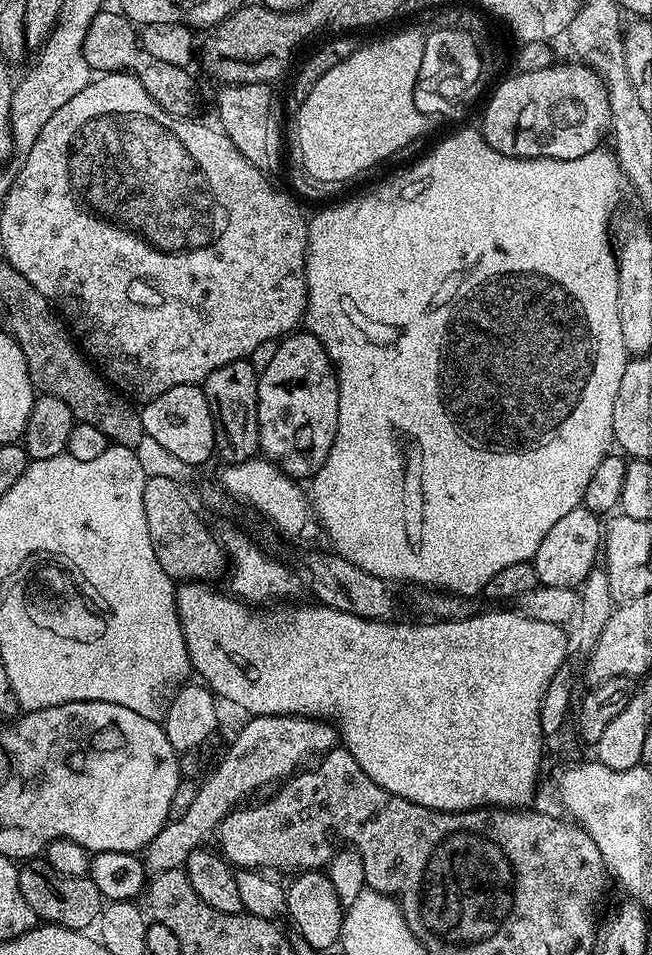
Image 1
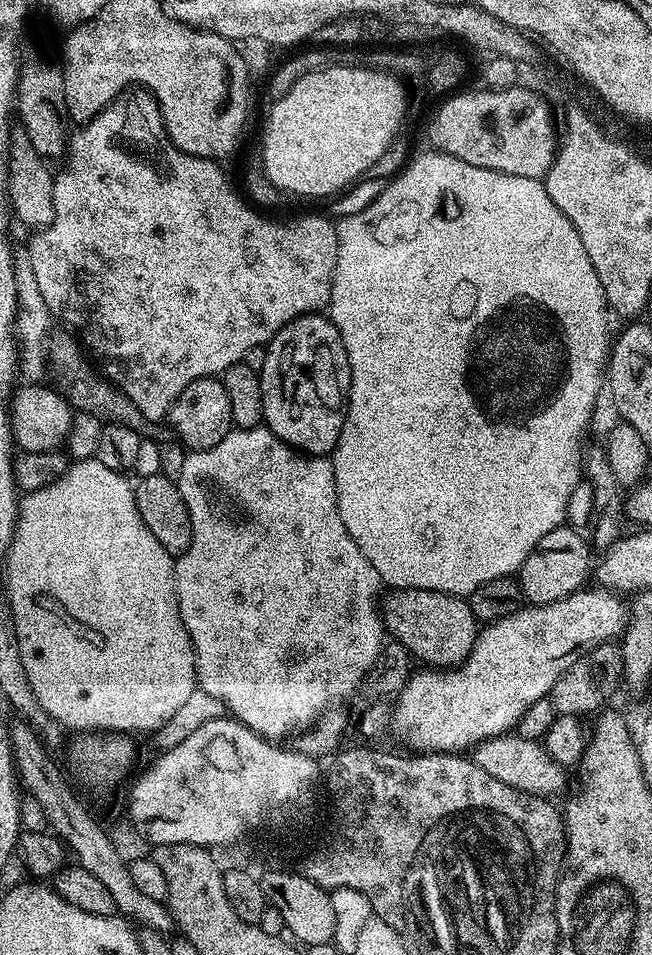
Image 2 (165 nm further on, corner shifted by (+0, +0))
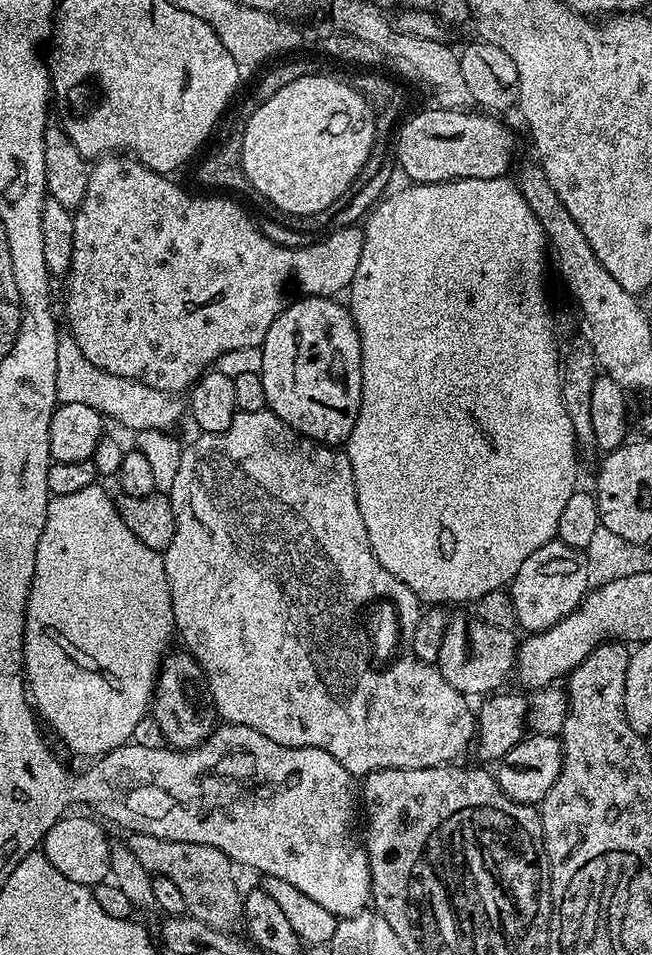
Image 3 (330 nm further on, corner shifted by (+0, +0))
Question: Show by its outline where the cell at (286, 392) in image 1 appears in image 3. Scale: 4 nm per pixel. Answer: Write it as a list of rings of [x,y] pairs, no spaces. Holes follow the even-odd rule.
[[[327,296],[297,298],[274,318],[260,349],[267,411],[317,444],[343,445],[362,402],[362,350],[347,307]]]

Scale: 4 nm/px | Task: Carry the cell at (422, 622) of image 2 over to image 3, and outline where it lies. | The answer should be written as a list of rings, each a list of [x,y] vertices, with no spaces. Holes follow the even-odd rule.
[[[453,615],[448,621],[442,644],[438,650],[438,658],[434,662],[435,671],[446,682],[450,682],[450,686],[454,686],[454,690],[458,690],[466,698],[484,698],[489,694],[495,693],[497,690],[505,687],[504,679],[509,675],[513,675],[516,666],[516,649],[518,647],[517,637],[512,637],[513,633],[506,628],[498,626],[486,626],[486,622],[477,620],[475,615],[468,616]]]

